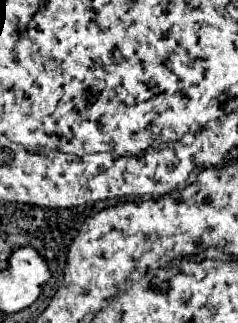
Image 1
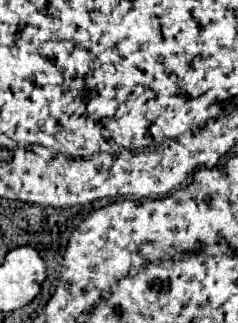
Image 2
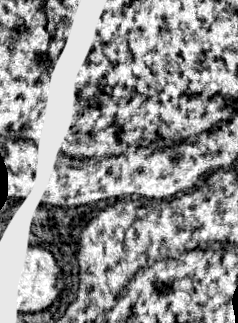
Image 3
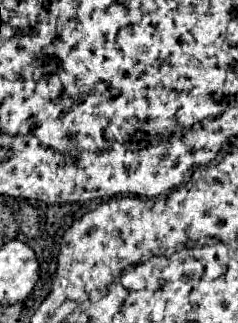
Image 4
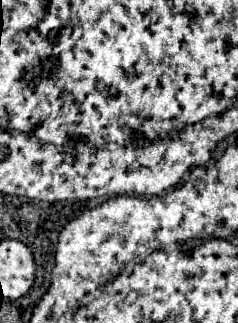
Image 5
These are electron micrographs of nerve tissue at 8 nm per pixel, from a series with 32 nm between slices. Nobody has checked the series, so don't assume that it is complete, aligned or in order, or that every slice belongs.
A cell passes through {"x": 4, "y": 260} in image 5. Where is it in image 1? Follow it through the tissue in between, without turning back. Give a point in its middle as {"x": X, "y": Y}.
{"x": 16, "y": 288}

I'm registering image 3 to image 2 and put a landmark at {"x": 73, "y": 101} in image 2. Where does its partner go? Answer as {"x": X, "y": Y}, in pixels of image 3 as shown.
{"x": 89, "y": 104}

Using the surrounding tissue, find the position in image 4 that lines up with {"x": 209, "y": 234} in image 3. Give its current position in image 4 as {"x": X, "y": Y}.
{"x": 201, "y": 233}

